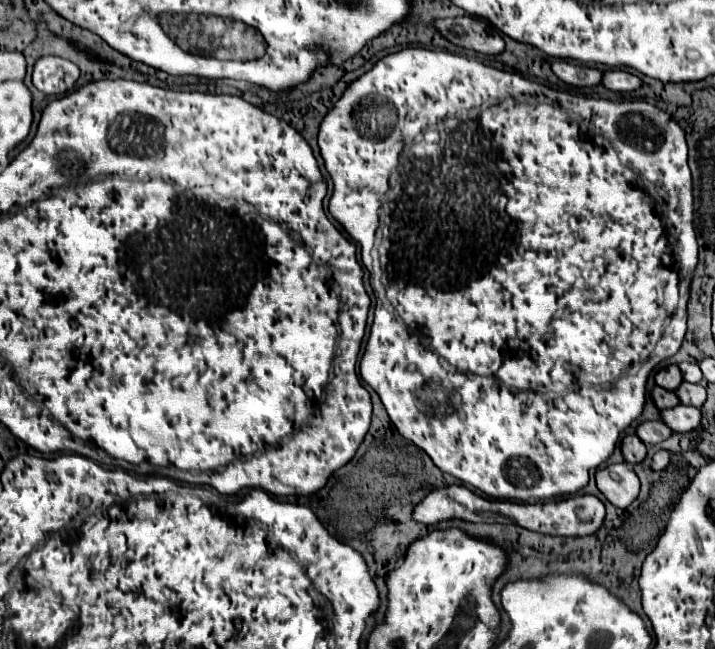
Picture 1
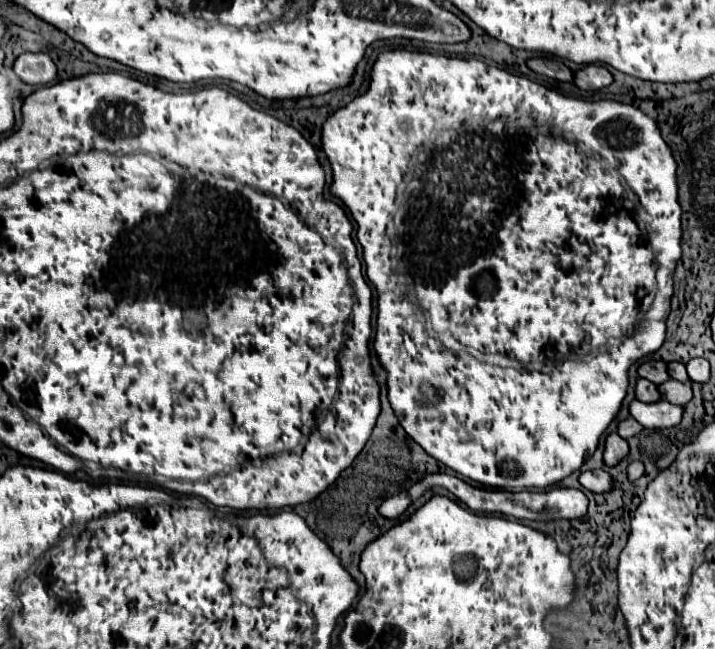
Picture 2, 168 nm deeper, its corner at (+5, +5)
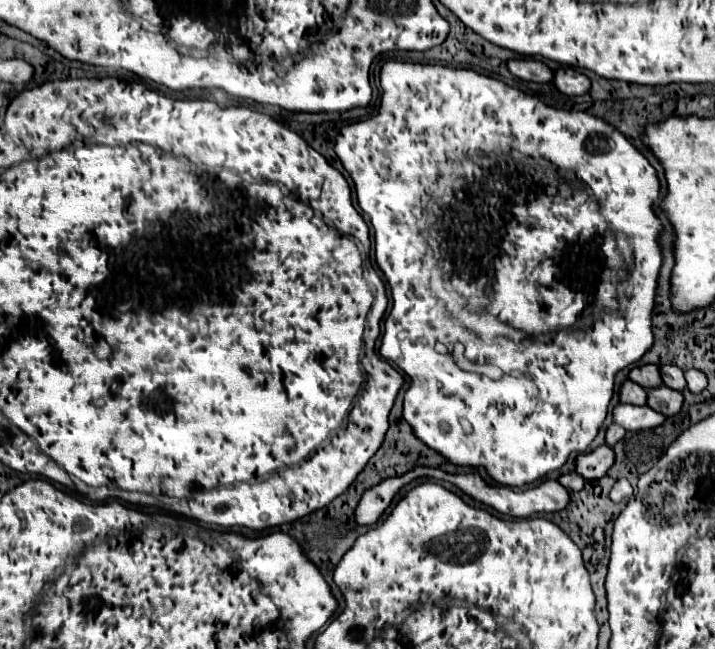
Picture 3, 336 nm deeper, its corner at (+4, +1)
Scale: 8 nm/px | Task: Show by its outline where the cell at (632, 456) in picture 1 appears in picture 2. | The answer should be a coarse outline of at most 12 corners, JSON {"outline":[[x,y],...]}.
{"outline":[[617,433],[605,437],[603,463],[613,467],[629,453]]}

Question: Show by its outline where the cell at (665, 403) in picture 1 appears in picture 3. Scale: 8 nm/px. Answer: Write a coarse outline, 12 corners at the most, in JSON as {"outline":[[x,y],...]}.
{"outline":[[624,381],[620,401],[646,405],[646,389],[634,381]]}

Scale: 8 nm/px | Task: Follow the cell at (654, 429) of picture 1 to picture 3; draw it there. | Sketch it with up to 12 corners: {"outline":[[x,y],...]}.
{"outline":[[612,423],[606,429],[606,443],[614,447],[626,431]]}

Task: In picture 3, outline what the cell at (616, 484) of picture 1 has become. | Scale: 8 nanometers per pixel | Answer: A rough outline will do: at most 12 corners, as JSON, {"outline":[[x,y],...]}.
{"outline":[[576,473],[562,475],[560,481],[570,491],[580,491],[586,485]]}

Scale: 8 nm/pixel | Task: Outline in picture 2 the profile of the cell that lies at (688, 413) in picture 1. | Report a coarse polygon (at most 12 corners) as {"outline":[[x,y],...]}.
{"outline":[[631,401],[629,415],[647,429],[679,425],[683,407]]}

